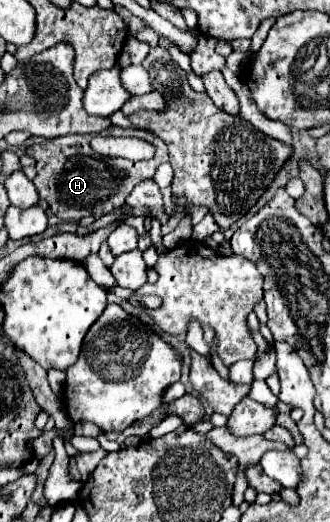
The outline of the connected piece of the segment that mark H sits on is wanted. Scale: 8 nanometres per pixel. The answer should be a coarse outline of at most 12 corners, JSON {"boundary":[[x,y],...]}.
{"boundary":[[66,134],[26,150],[42,200],[60,220],[100,218],[168,162],[94,162],[90,136]]}

